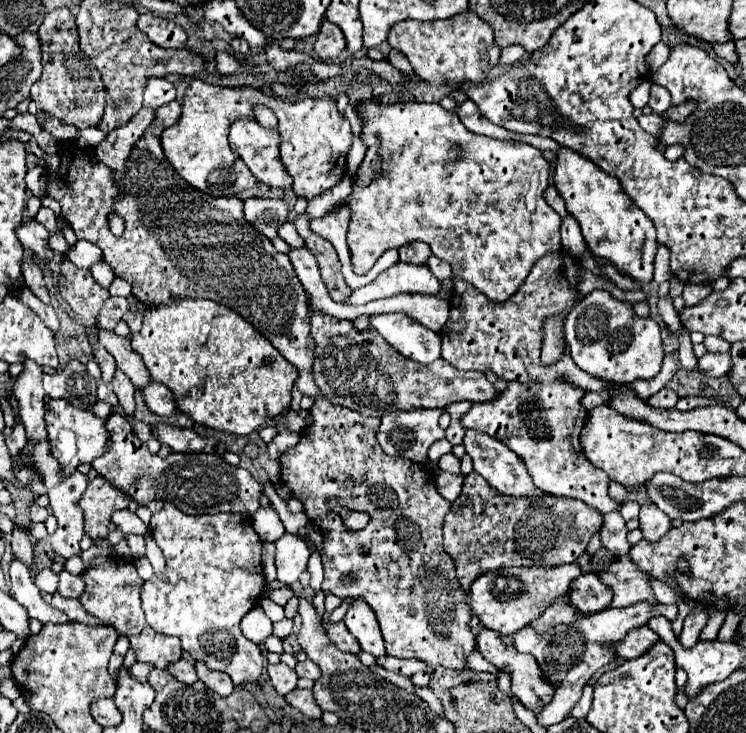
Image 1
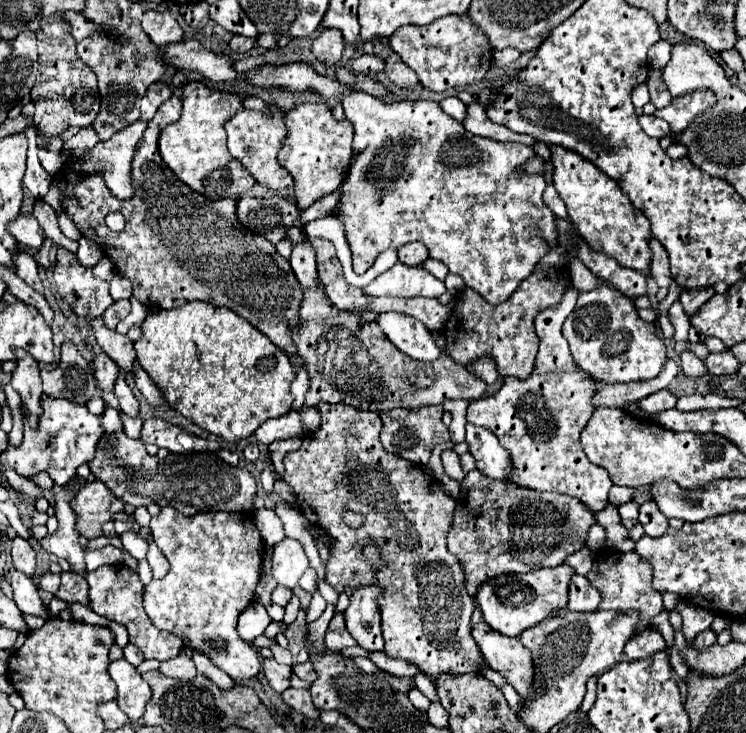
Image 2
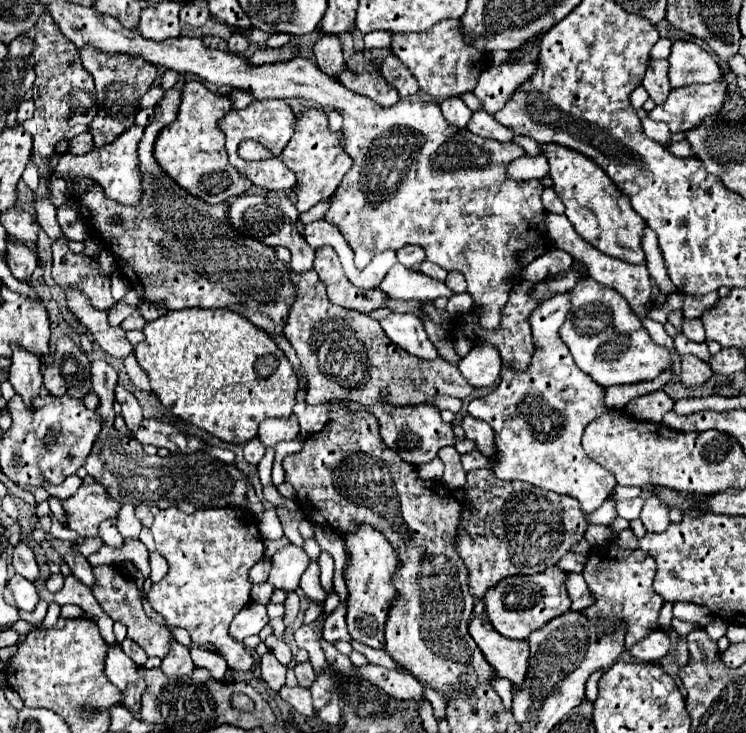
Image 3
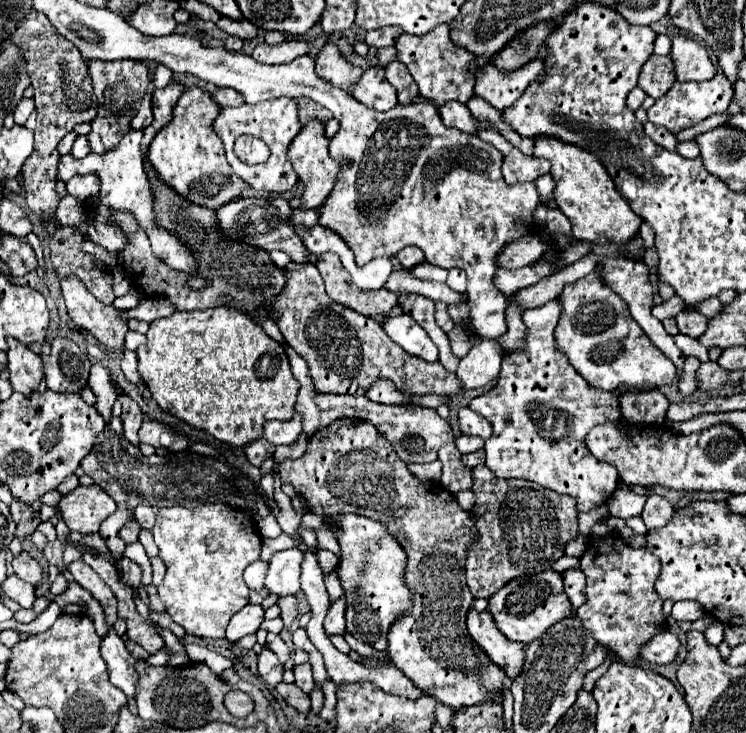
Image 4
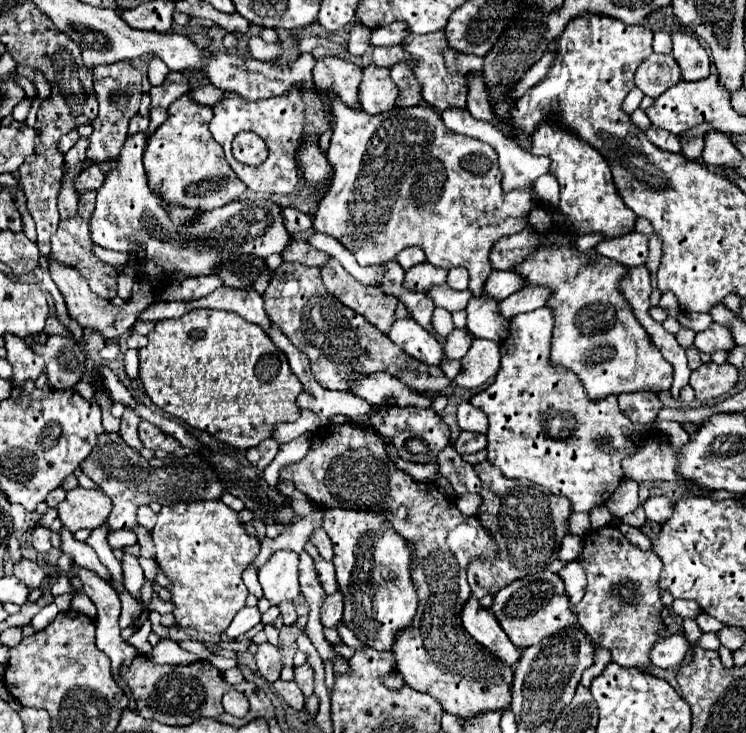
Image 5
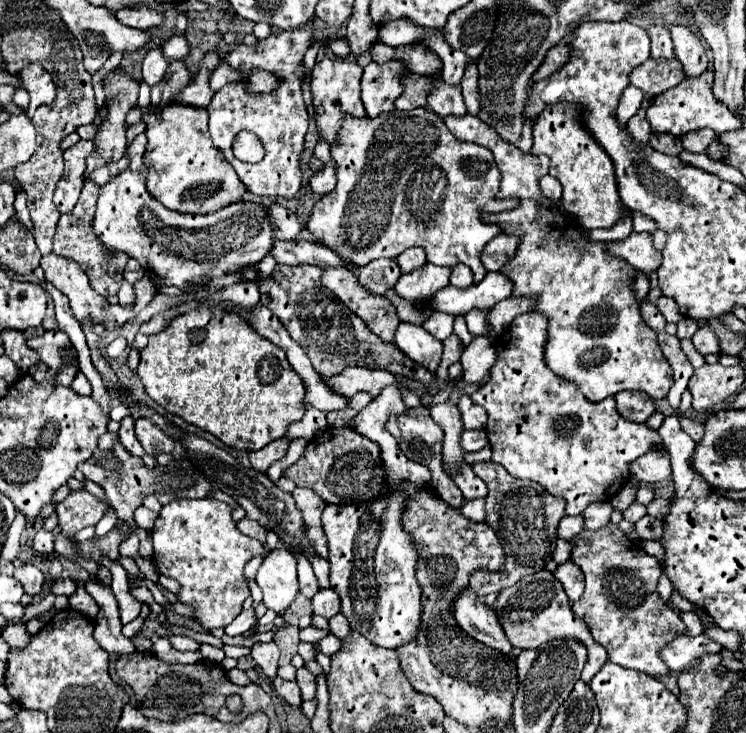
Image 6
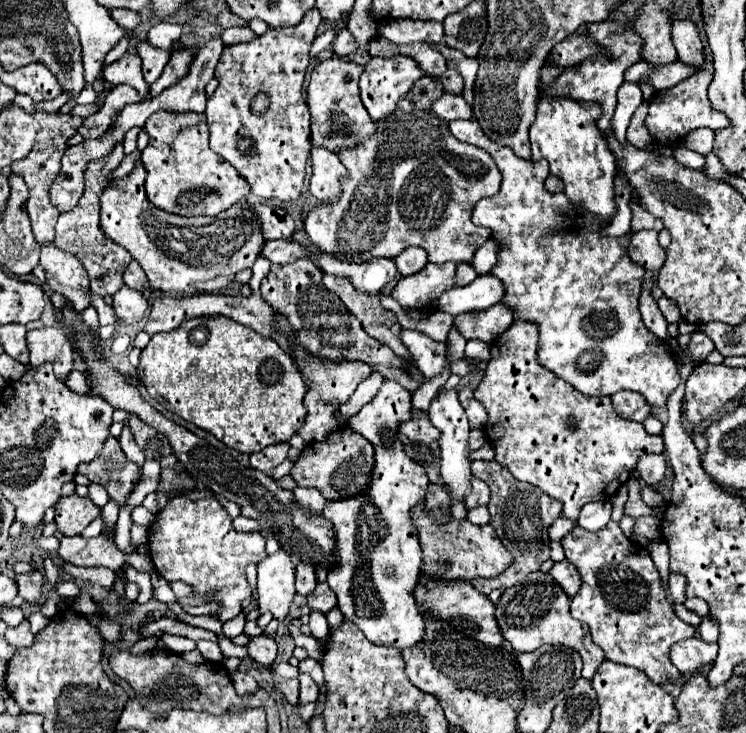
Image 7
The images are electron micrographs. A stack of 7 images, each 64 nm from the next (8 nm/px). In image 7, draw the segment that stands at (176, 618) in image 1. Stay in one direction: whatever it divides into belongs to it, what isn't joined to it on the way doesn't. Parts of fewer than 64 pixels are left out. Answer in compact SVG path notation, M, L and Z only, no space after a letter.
M182 496L170 500L166 508L158 512L148 540L150 558L160 576L166 580L182 580L192 586L196 596L204 596L206 602L218 602L220 610L214 618L220 622L232 620L242 612L242 600L252 594L244 568L266 556L262 534L236 532L226 508L214 498L188 500Z

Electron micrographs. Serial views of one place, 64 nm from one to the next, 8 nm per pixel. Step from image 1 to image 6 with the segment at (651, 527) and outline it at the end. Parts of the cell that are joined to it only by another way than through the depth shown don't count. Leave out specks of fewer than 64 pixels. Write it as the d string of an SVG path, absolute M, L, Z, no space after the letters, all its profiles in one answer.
M654 498L654 500L646 506L646 510L648 510L648 516L664 520L664 518L670 514L670 500L668 500L668 498Z

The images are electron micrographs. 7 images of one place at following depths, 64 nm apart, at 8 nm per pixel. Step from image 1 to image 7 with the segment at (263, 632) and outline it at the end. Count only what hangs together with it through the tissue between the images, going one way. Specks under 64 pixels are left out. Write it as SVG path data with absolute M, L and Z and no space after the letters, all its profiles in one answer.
M240 612L240 616L236 616L234 620L224 622L224 636L226 638L236 638L244 632L244 624L246 624L246 614Z

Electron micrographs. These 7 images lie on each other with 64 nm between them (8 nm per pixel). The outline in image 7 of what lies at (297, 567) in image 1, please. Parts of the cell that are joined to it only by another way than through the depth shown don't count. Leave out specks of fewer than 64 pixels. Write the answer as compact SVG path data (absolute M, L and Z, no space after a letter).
M284 550L266 556L258 564L260 612L272 612L276 620L284 620L294 594L294 562L290 560L290 556Z

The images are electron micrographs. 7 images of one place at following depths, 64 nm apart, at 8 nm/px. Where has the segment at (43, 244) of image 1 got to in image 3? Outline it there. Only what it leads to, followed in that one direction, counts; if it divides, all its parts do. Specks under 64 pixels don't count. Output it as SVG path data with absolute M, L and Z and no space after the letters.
M12 208L12 212L4 212L2 224L6 232L24 244L36 244L38 242L38 224L30 212L24 212L22 208Z

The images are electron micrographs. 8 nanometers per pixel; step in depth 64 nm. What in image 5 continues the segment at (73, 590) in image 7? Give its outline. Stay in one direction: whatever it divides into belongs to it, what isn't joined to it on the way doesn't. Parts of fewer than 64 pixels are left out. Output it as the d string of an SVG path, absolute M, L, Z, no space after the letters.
M58 576L56 582L52 584L52 594L58 596L58 594L66 594L72 590L72 584L70 584L70 578L68 576Z

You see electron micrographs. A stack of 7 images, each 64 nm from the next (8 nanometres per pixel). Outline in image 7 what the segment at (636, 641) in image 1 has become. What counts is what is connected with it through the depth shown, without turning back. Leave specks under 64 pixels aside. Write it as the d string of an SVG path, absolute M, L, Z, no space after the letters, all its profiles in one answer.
M692 636L672 644L670 660L682 674L692 674L716 660L716 642L708 644L700 636Z

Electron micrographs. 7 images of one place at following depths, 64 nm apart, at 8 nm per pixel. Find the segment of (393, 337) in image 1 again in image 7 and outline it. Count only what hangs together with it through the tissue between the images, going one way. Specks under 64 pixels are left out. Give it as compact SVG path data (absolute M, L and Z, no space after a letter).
M404 330L400 334L402 344L408 348L412 360L416 362L418 370L424 374L426 380L434 378L444 368L444 350L446 344L432 340L430 336L418 332L418 330Z

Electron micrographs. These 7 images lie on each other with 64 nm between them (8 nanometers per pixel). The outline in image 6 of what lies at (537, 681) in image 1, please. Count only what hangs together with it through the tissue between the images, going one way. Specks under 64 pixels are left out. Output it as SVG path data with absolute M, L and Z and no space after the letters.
M466 588L460 596L460 600L456 600L454 616L466 634L470 634L478 642L510 656L512 644L504 636L504 630L494 614L494 610L490 606L486 606L484 600L480 596L476 596L470 588Z

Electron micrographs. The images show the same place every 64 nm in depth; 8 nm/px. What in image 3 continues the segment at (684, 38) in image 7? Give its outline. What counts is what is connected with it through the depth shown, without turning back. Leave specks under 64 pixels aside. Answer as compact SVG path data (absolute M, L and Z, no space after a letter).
M676 40L672 44L672 54L668 58L668 64L670 64L668 80L672 90L690 84L712 84L724 78L714 58L696 42Z

